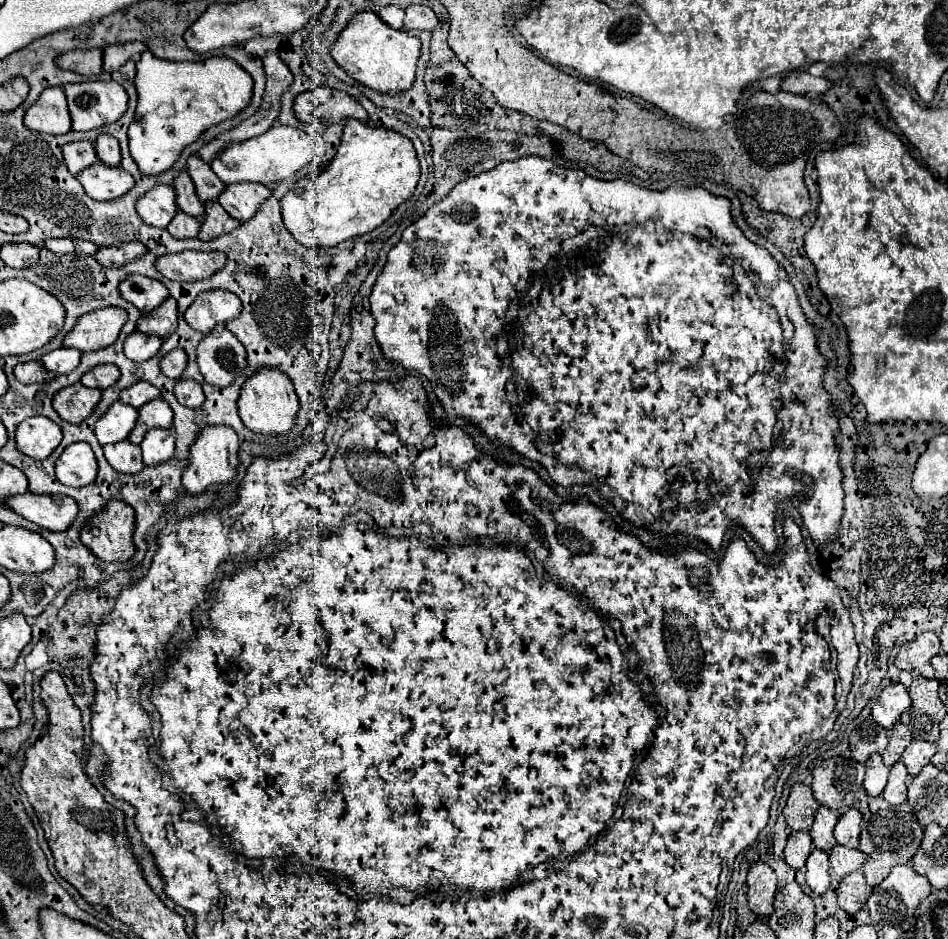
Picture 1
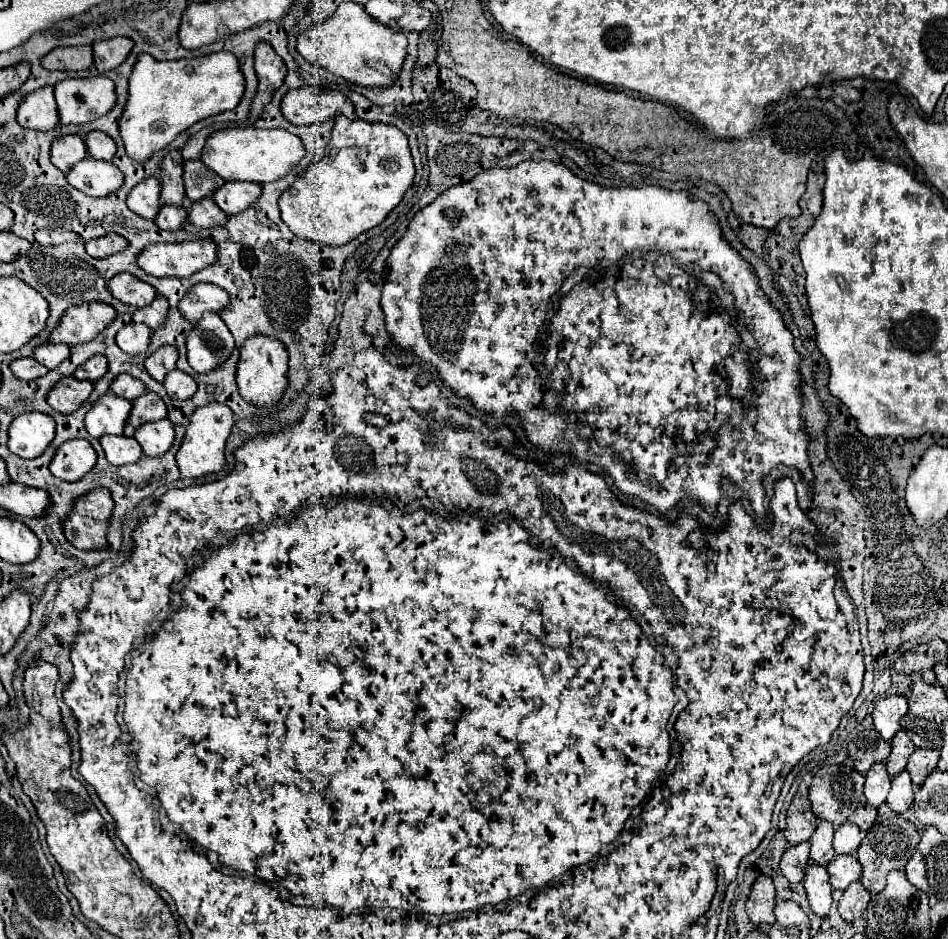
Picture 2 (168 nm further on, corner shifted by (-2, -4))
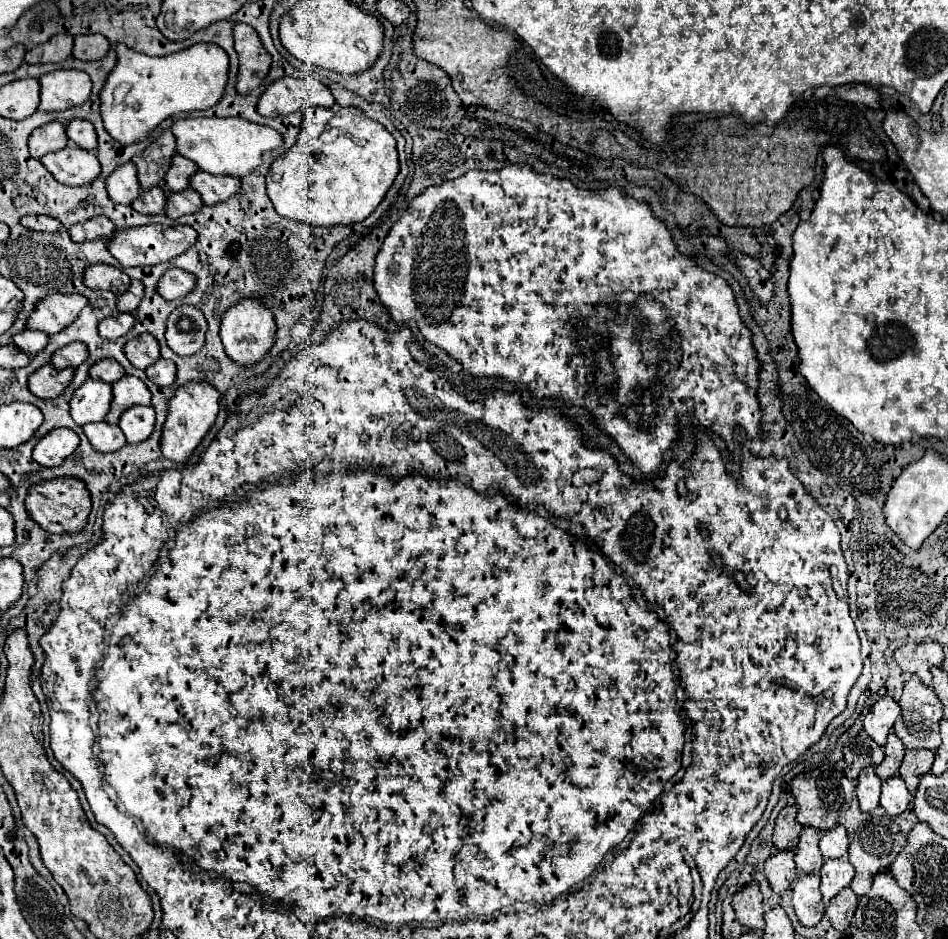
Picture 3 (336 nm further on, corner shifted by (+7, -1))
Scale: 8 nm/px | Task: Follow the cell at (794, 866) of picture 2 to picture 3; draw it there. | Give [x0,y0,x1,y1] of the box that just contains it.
[765,851,797,893]

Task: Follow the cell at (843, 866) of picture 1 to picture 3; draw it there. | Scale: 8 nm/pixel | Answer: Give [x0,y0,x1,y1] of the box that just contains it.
[821,859,855,899]

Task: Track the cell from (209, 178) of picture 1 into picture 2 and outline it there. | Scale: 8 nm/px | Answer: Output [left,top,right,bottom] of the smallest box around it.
[184,160,224,202]

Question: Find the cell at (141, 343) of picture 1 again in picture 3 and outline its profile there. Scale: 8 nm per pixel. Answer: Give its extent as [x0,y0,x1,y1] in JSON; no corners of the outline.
[99,313,135,339]

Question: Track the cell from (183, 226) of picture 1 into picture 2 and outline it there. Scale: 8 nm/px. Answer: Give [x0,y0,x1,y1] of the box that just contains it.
[156,206,186,232]

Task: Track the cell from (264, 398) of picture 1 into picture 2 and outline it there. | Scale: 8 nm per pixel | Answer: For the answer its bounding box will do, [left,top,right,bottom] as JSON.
[236,336,288,406]

